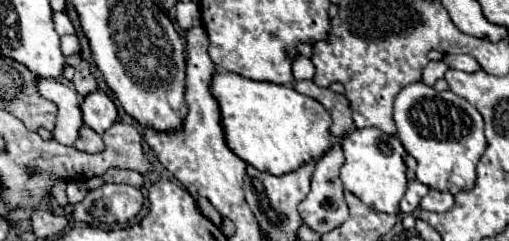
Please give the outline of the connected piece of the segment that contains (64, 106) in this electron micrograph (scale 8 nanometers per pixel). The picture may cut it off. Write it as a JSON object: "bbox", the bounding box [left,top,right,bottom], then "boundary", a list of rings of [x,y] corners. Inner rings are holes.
{"bbox":[37,78,83,146],"boundary":[[[39,78],[37,90],[45,100],[51,100],[59,106],[59,136],[55,136],[55,140],[71,146],[77,138],[79,126],[83,124],[79,110],[79,94],[73,86],[49,78]]]}

